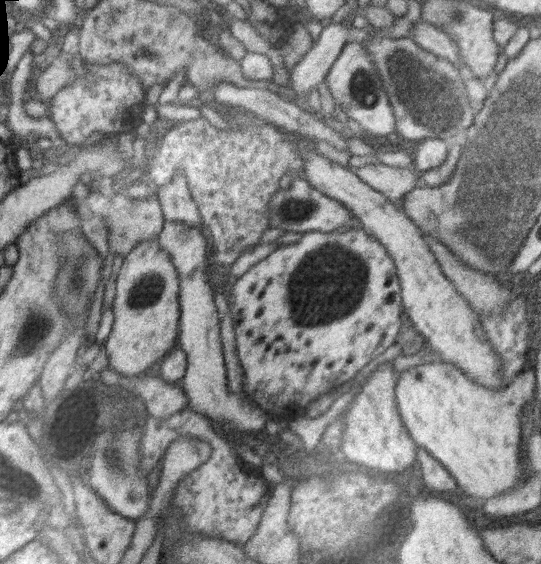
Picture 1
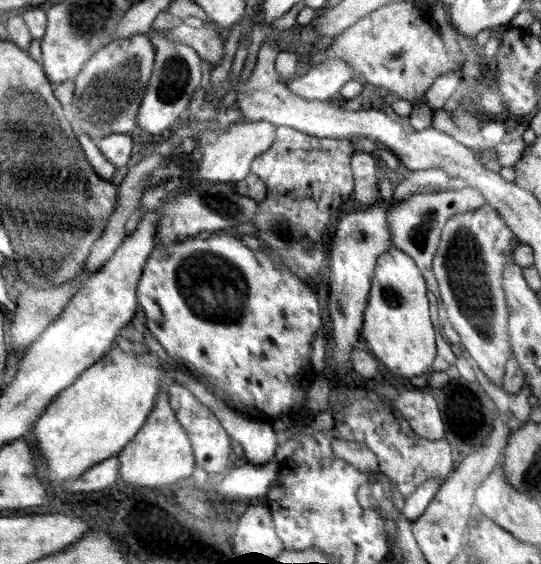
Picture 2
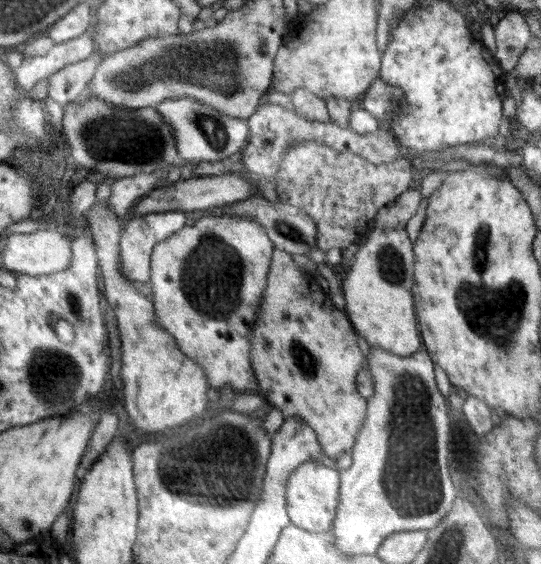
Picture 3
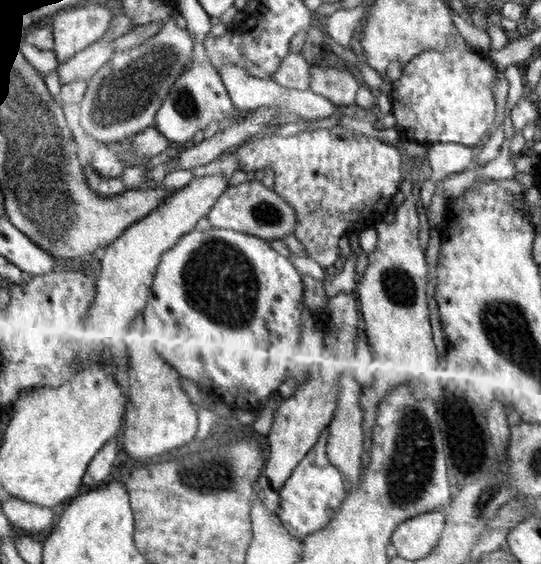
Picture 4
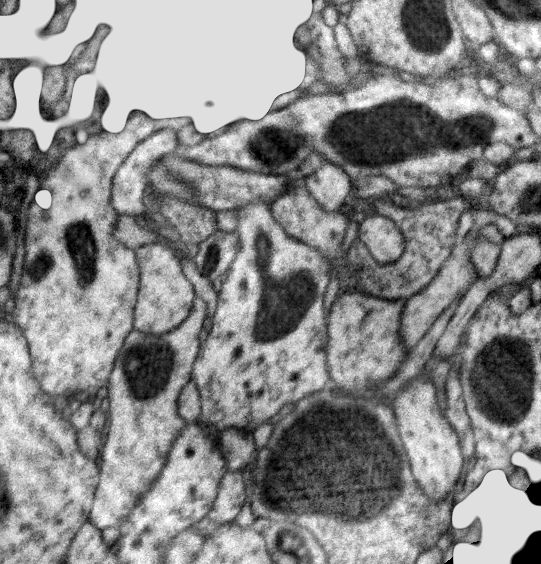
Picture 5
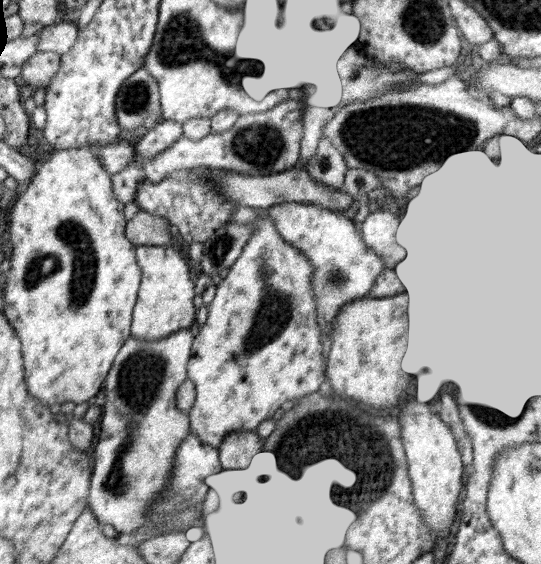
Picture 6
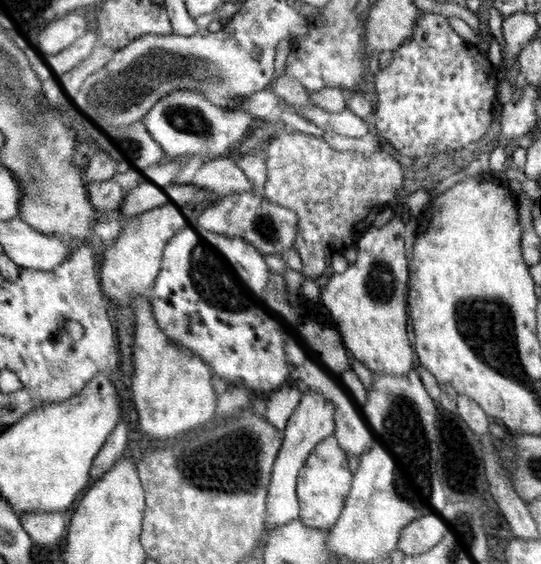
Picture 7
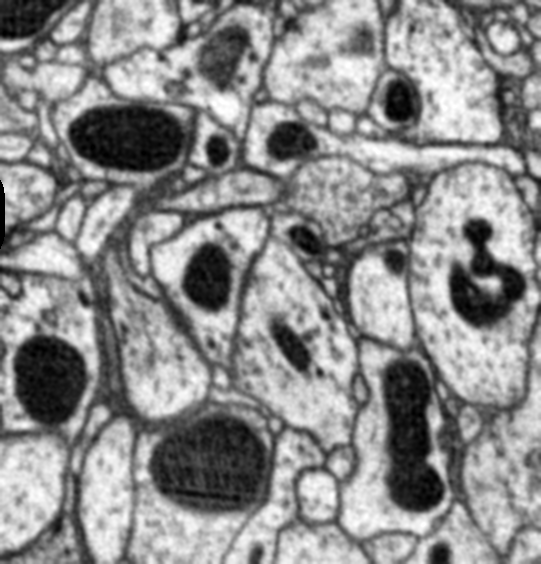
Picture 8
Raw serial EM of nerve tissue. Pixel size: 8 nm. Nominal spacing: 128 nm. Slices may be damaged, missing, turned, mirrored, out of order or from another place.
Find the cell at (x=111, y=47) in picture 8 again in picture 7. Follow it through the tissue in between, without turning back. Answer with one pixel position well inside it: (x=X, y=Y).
(x=126, y=15)

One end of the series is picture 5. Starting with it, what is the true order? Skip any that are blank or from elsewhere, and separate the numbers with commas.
5, 6, 8, 3, 7, 4, 1, 2

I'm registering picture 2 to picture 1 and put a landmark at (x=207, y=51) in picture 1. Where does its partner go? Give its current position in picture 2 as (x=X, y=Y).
(x=333, y=51)

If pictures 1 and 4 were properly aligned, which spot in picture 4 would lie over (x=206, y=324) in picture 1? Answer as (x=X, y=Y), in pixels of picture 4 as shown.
(x=340, y=325)

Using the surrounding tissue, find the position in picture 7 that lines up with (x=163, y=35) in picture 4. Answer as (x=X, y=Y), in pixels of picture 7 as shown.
(x=149, y=40)

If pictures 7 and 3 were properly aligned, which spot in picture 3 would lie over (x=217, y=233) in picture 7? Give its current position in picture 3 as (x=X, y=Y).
(x=226, y=226)

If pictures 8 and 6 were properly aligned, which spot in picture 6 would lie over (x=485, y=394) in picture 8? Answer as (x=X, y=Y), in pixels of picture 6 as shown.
(x=55, y=394)

